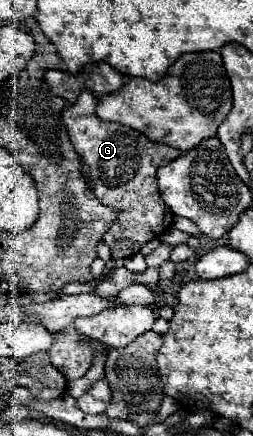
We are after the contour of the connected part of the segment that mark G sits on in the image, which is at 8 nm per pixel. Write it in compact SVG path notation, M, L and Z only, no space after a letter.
M83 90L75 104L63 112L69 140L81 160L81 174L87 186L95 192L97 200L111 210L121 210L117 222L109 226L103 242L111 248L113 258L129 258L141 250L141 246L153 238L159 238L173 226L173 212L165 206L157 192L157 168L173 162L179 152L167 144L155 144L137 134L133 128L125 128L113 122L101 122L95 114L95 94Z

